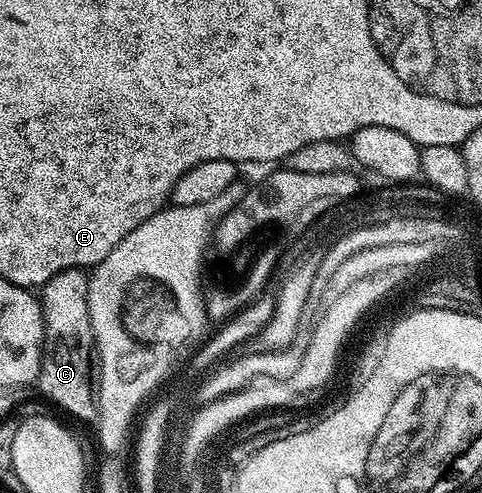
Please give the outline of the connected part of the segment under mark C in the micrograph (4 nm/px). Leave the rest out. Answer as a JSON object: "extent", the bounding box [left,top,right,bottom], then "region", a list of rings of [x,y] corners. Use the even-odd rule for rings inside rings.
{"extent":[36,268,96,421],"region":[[[81,268],[56,274],[40,289],[42,307],[42,361],[36,388],[54,404],[71,412],[78,420],[93,421],[96,416],[96,388],[92,383],[94,335],[88,314],[88,276]]]}

